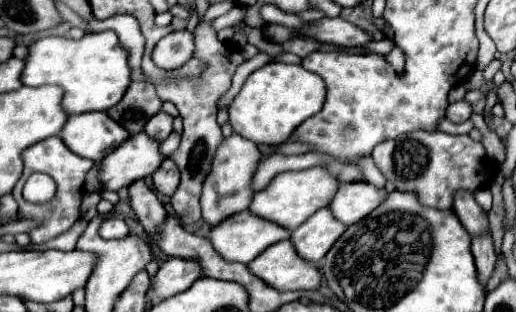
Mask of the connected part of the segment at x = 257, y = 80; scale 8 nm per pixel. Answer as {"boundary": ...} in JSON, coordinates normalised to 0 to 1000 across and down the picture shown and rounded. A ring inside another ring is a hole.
{"boundary":[[[523,199],[481,244],[477,269],[446,333],[446,397],[457,429],[496,462],[547,462],[597,372],[620,359],[632,327],[632,276],[616,237],[574,205]]]}

